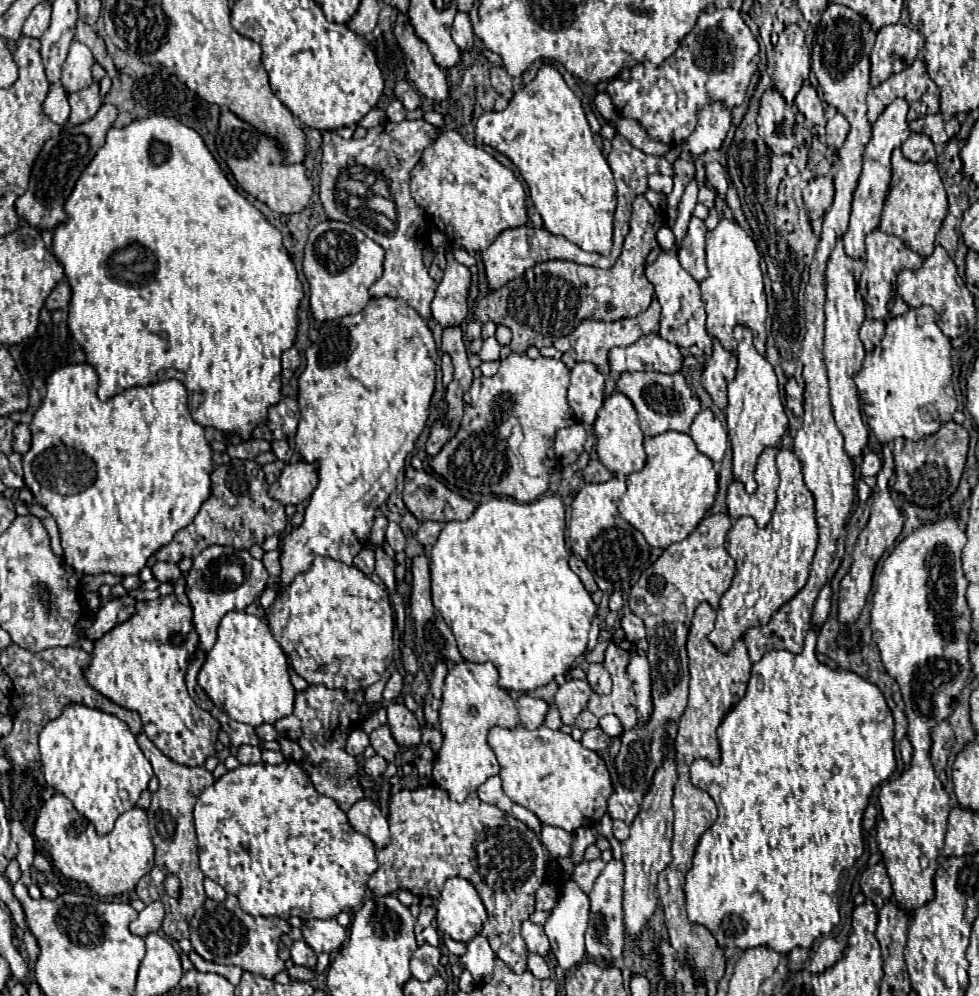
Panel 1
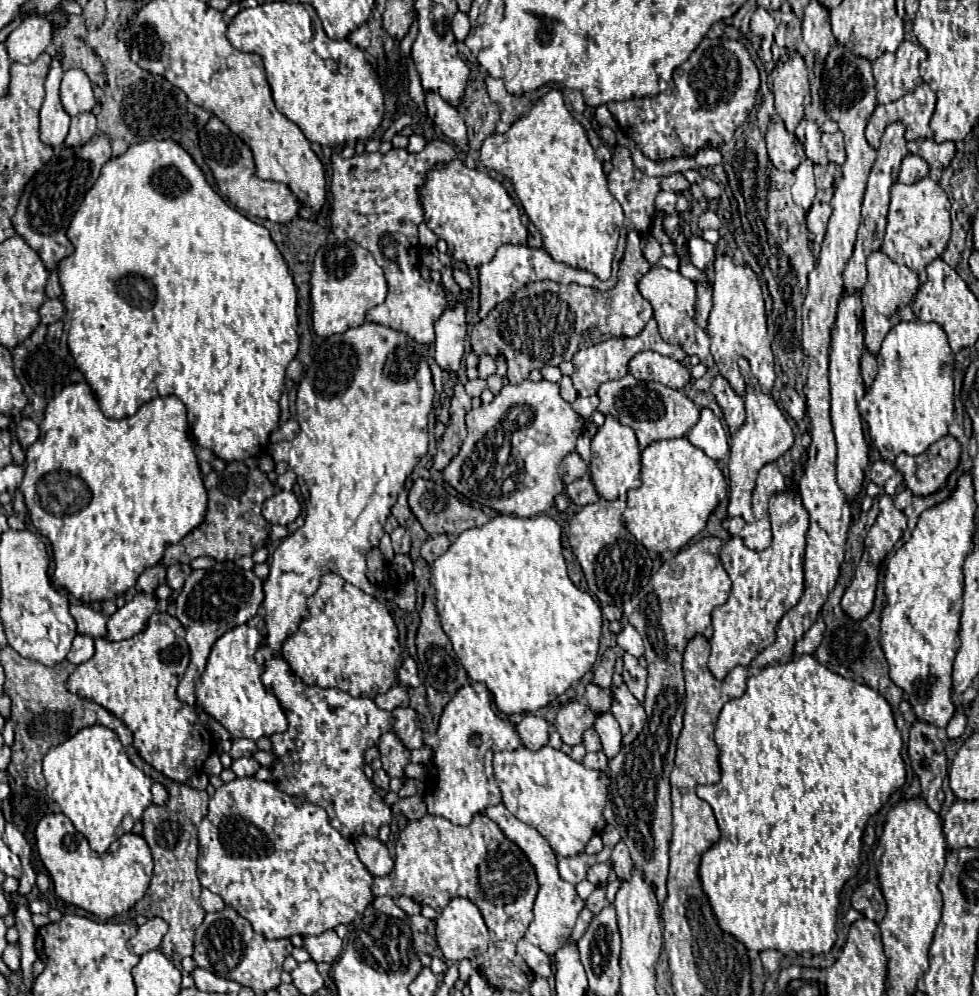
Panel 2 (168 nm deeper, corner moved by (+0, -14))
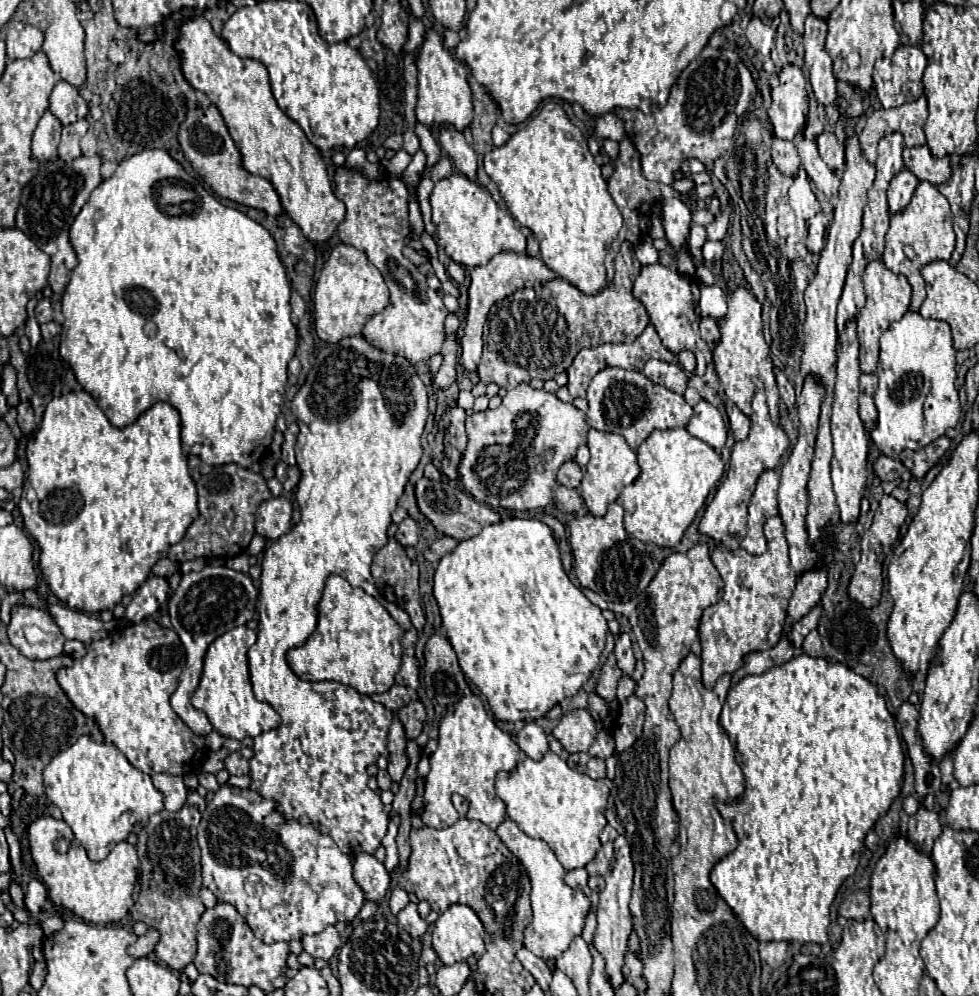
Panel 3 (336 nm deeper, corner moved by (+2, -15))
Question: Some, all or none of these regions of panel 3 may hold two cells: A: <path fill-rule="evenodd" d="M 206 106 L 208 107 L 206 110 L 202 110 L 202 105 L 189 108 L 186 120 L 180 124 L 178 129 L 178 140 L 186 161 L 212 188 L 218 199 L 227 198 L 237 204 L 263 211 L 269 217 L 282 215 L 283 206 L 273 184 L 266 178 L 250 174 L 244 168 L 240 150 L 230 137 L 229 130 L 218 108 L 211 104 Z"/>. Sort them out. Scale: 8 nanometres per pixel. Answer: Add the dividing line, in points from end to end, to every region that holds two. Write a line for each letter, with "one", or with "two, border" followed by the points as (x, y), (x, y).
A: one

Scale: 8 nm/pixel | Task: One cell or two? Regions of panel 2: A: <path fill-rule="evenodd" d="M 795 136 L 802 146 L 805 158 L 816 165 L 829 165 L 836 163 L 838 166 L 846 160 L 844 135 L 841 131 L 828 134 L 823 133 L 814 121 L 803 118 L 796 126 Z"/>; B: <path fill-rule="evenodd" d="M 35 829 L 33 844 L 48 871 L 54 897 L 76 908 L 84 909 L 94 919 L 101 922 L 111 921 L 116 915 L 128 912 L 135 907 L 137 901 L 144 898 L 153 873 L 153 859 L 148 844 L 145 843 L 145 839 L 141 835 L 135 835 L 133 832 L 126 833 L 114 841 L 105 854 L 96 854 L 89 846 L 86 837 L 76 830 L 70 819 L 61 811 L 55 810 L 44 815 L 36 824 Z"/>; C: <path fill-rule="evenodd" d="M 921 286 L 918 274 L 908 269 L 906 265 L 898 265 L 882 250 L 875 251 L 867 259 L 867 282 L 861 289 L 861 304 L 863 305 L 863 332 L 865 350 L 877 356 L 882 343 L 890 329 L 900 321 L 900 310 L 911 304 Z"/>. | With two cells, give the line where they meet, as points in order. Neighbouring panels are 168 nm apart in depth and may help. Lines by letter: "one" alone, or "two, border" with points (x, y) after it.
A: two, border (823, 133), (820, 136), (820, 142), (825, 149), (829, 161)
B: one
C: one

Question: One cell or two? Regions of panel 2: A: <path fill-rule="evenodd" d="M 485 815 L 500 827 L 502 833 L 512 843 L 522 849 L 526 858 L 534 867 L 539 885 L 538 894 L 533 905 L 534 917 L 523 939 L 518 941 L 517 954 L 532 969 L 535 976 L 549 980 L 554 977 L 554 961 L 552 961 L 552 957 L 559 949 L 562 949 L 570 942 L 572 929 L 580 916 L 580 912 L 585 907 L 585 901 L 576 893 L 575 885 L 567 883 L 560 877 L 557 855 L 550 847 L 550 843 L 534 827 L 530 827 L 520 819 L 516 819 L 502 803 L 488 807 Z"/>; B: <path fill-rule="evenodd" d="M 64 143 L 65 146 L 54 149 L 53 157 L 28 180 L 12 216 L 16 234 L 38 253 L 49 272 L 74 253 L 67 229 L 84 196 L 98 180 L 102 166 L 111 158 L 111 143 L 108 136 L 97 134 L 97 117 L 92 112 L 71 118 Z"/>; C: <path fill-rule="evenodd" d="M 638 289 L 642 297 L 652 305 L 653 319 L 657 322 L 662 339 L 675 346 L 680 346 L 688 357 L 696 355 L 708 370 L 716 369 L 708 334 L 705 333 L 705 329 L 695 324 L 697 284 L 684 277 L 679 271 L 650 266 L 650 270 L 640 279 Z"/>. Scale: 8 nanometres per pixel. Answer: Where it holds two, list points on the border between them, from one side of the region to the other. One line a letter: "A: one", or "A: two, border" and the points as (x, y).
A: two, border (522, 939), (539, 946), (551, 957)
B: two, border (96, 135), (79, 146), (65, 146)
C: one

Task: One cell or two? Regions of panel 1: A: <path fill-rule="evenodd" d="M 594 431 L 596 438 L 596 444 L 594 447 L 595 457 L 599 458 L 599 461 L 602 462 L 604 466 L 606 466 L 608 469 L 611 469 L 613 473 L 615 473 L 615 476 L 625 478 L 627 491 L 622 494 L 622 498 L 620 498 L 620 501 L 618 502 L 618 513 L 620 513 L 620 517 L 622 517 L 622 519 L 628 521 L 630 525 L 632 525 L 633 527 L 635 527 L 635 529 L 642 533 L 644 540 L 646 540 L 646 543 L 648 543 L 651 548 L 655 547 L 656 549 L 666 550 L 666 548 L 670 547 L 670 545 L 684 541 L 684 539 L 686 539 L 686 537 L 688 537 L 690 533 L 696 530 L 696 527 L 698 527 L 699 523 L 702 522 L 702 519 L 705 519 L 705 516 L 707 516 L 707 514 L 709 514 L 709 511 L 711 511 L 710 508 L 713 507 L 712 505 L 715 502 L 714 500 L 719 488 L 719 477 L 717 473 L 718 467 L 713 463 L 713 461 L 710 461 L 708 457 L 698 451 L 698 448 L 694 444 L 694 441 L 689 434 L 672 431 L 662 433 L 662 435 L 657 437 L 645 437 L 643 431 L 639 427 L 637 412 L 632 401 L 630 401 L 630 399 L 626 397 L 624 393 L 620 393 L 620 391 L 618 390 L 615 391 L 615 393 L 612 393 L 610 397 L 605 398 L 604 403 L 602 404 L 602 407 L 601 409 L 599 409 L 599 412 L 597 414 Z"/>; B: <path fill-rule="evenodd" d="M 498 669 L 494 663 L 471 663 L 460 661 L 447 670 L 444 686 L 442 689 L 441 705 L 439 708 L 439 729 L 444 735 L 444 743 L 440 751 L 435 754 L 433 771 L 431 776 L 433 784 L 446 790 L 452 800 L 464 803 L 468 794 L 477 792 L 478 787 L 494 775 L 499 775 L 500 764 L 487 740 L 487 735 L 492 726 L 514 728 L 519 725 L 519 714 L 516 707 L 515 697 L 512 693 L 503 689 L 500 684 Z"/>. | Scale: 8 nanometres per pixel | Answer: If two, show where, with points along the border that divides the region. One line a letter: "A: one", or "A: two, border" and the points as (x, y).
A: two, border (645, 437), (642, 440), (646, 456), (643, 466), (637, 471), (629, 472), (624, 477)
B: one

